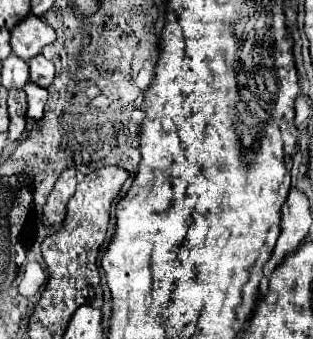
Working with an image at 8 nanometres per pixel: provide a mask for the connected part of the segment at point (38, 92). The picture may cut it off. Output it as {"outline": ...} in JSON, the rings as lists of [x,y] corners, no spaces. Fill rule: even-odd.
{"outline":[[[28,82],[24,86],[24,92],[28,96],[28,116],[30,118],[42,118],[44,104],[46,104],[46,88],[34,86],[34,82]]]}

